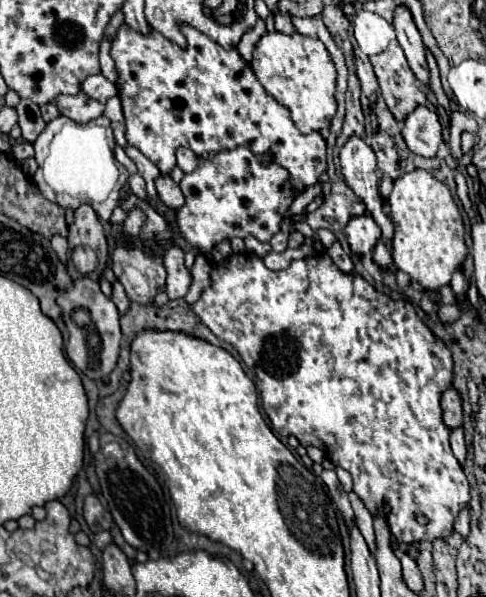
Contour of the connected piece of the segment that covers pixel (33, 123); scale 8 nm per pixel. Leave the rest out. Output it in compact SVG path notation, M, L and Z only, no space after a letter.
M20 100L16 112L18 112L18 124L22 128L22 138L26 142L34 142L46 126L38 104L34 104L32 100Z

